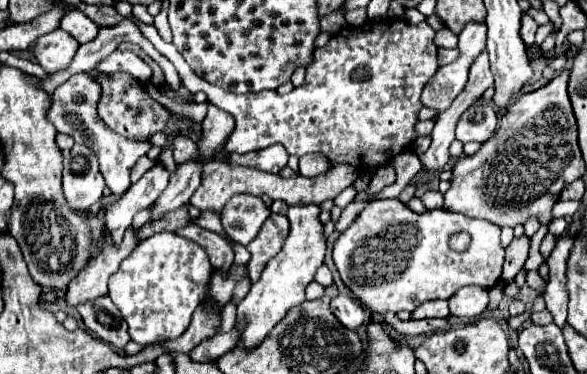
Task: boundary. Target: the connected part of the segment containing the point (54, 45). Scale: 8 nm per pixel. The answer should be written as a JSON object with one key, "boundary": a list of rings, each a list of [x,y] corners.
{"boundary":[[[55,29],[37,39],[33,55],[47,73],[59,73],[69,67],[77,49],[79,43],[71,35],[67,35],[63,29]]]}

